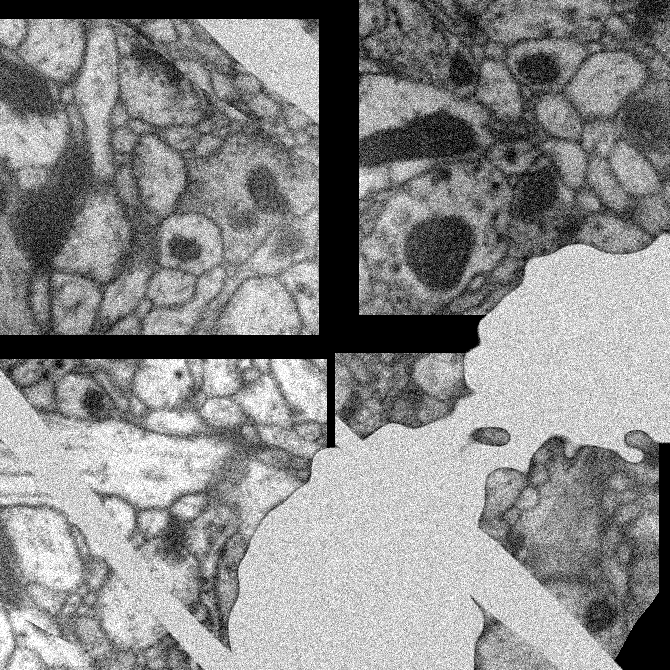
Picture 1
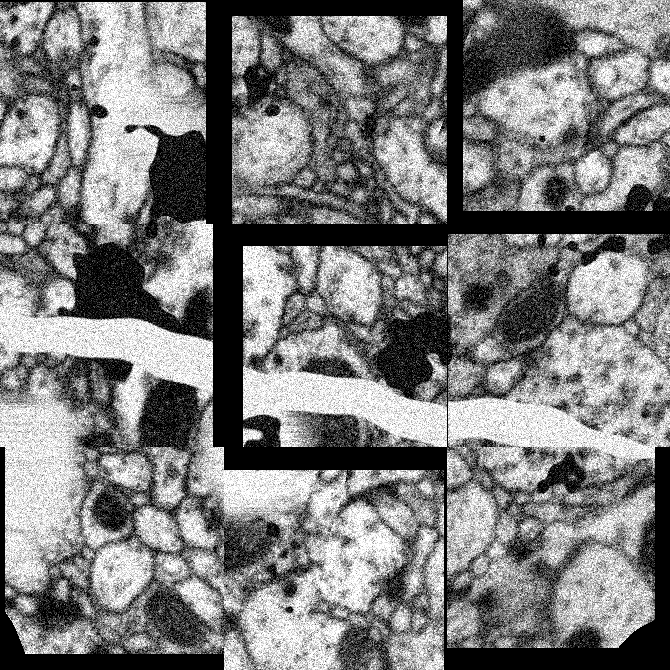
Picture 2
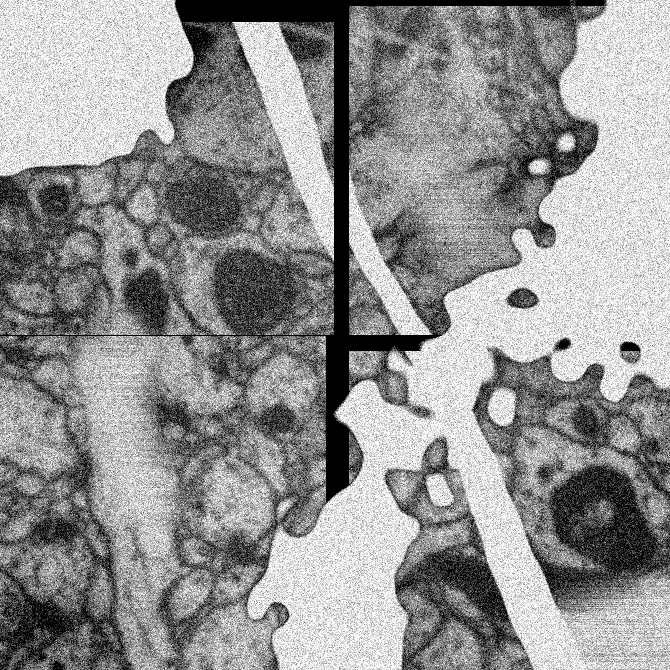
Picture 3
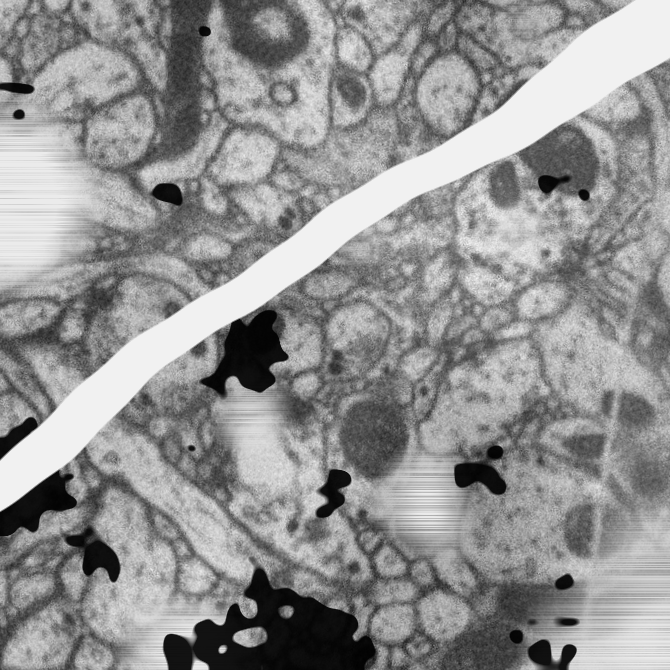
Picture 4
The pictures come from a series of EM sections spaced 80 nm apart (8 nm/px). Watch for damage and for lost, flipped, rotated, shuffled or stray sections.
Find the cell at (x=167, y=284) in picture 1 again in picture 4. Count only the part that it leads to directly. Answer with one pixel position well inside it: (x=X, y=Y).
(x=351, y=54)

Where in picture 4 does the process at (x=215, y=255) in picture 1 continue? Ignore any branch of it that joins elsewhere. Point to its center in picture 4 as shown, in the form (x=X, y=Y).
(x=350, y=95)

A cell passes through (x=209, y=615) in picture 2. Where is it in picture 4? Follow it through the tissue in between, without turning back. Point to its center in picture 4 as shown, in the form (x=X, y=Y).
(x=441, y=615)

